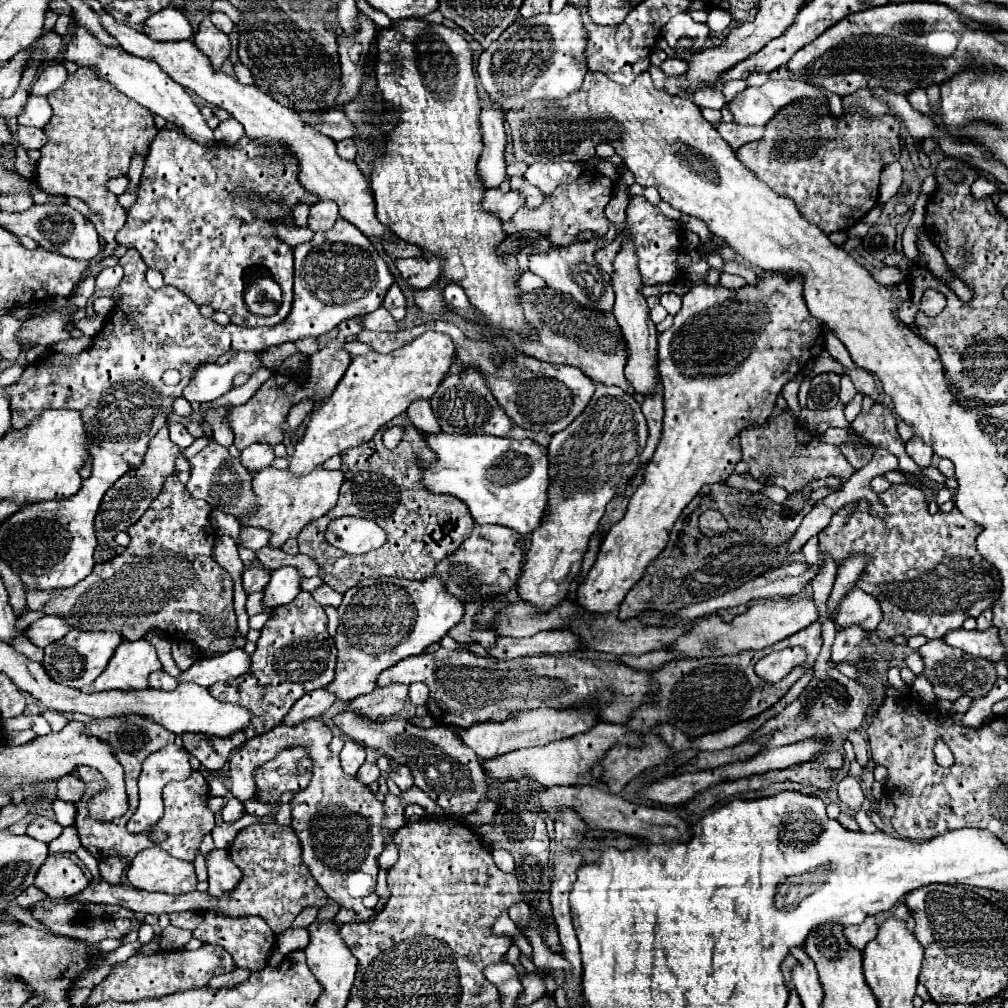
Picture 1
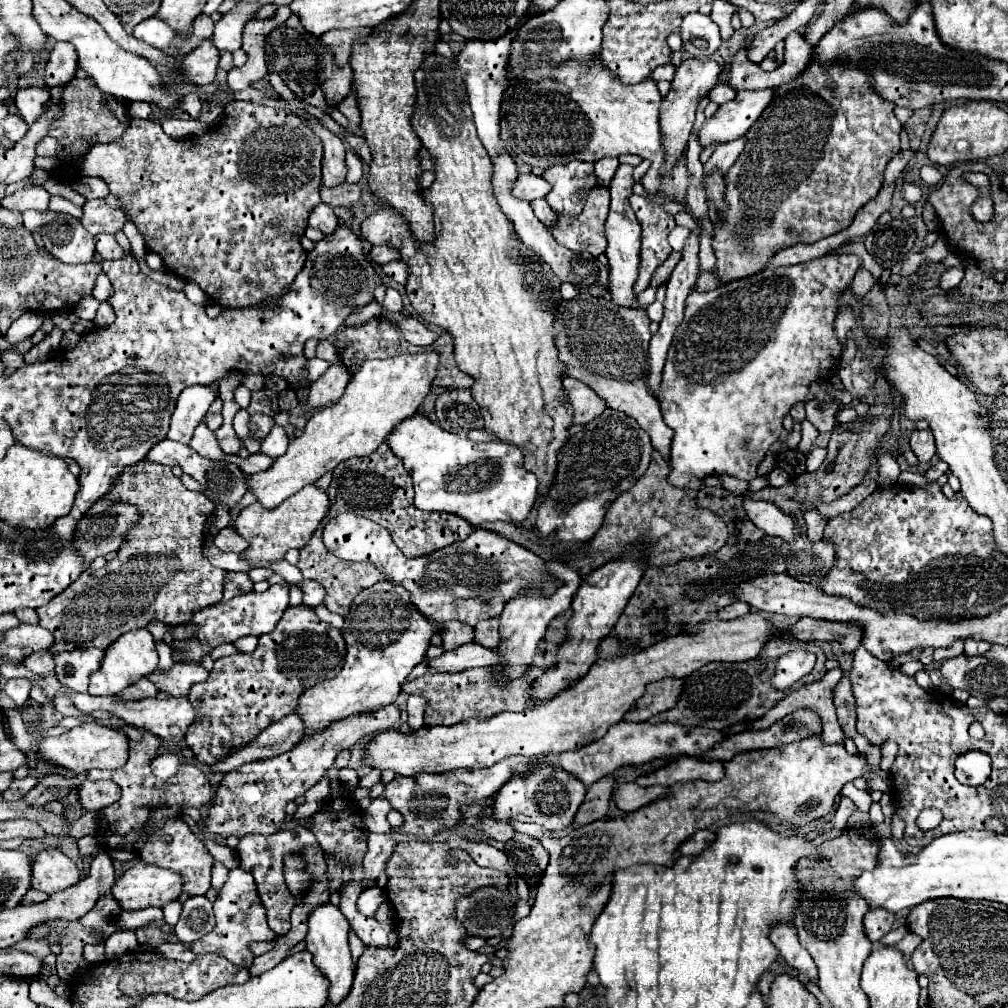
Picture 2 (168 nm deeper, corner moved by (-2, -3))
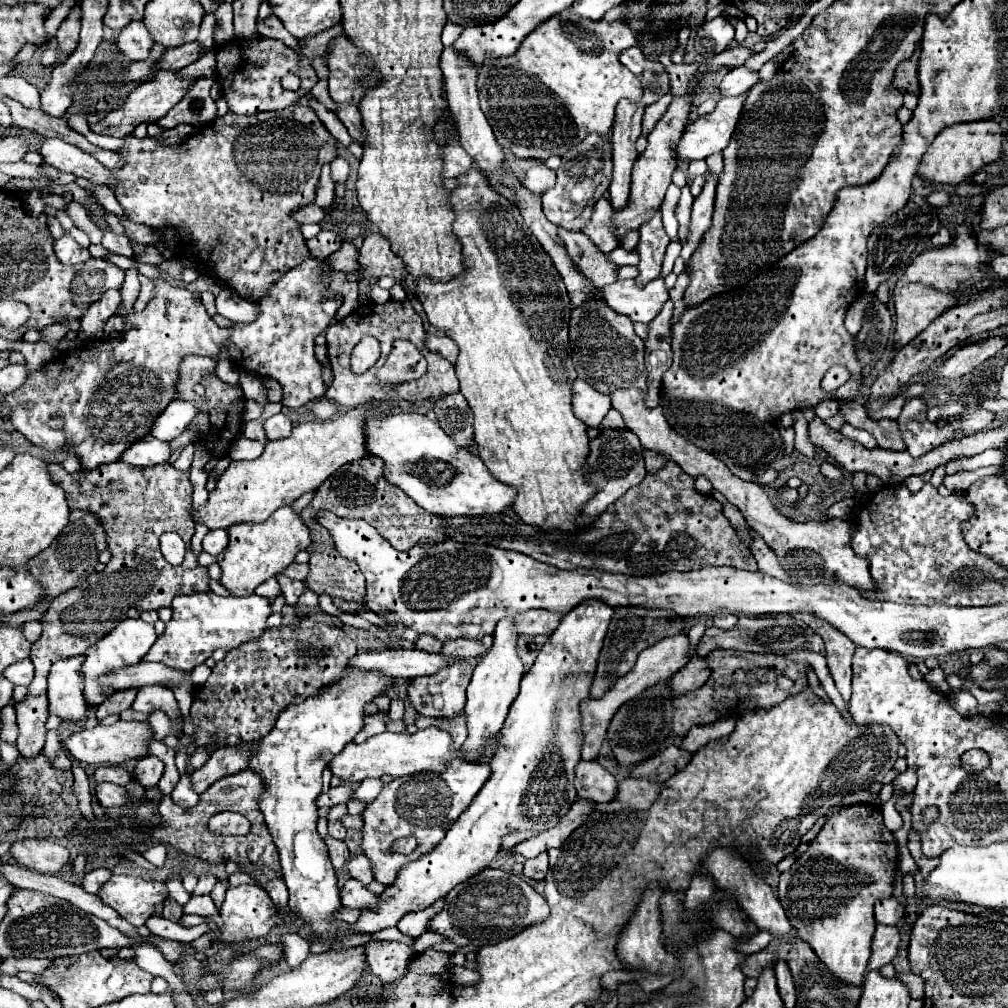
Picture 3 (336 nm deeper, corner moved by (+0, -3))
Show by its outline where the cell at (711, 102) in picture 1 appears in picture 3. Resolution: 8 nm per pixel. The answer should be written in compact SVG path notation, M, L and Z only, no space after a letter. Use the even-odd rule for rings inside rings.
M738 66L738 68L732 68L724 76L722 86L720 86L720 94L722 96L740 96L740 94L748 92L758 82L760 82L760 78L758 78L756 70L750 70L746 66Z

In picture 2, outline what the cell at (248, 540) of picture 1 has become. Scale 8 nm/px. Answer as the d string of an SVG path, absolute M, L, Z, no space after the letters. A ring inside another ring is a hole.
M222 528L216 536L214 536L214 544L222 550L222 552L238 552L242 554L248 548L248 540L244 540L236 530L232 528Z

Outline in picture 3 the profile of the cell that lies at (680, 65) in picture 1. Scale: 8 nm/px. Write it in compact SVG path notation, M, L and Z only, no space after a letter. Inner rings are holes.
M630 46L626 50L620 52L620 62L630 68L636 76L640 76L644 70L652 70L652 72L662 72L664 66L660 62L650 62L644 54L640 46Z

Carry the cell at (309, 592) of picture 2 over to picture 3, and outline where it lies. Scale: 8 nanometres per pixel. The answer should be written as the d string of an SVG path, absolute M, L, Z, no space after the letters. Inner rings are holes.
M278 576L276 580L278 580L280 588L282 588L282 594L284 594L286 602L288 604L296 604L298 598L300 598L300 594L304 592L304 582L292 580L292 578L286 578L286 576Z

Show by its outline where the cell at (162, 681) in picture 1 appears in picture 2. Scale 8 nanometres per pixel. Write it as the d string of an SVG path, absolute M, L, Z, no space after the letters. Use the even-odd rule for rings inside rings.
M144 678L144 680L138 680L136 684L132 684L132 688L126 688L124 692L120 692L118 696L124 696L126 700L130 700L130 698L138 700L138 698L148 698L148 696L158 696L158 688L148 678Z

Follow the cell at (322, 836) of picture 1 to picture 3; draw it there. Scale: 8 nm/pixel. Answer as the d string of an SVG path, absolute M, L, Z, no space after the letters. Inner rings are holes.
M372 940L366 944L368 964L374 976L378 976L378 984L382 988L396 984L408 970L410 960L414 958L414 948L402 942L380 942Z

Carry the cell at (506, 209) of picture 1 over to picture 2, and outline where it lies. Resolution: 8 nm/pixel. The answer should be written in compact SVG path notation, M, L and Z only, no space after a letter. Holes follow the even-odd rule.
M520 174L510 188L512 196L526 202L544 198L548 192L550 192L550 184L542 176L534 176L534 174Z

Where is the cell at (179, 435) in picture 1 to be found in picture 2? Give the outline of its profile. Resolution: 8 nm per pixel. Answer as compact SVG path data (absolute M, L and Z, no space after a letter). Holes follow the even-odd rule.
M214 384L184 388L170 420L168 438L180 444L190 444L194 428L206 416L210 404L216 398L218 398L218 390Z

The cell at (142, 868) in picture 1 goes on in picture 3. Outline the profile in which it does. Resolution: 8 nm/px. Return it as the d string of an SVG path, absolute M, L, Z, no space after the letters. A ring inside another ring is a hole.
M114 874L100 888L98 898L106 906L114 908L118 916L128 920L132 926L144 926L144 922L168 898L168 892L164 882Z

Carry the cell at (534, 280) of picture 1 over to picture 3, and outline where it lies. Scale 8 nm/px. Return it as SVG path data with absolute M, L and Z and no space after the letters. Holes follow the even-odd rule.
M664 276L650 280L646 284L636 284L636 280L618 280L602 288L606 304L632 322L652 322L668 300L668 288Z

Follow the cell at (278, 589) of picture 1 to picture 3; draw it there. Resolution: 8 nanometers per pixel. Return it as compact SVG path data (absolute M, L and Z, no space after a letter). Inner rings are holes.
M214 592L184 594L172 600L172 620L166 624L164 634L154 642L154 648L144 656L146 662L162 662L190 674L198 664L204 664L216 648L232 650L248 640L262 636L268 616L272 614L270 602L262 596L216 596Z

